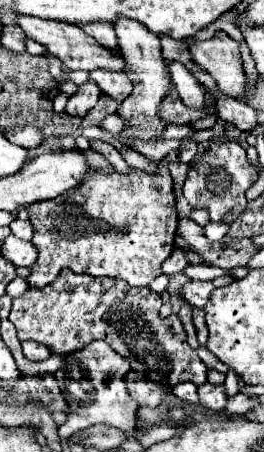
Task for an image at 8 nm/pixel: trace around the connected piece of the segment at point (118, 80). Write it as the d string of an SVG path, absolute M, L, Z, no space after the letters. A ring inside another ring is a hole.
M96 69L90 73L90 79L96 81L100 89L116 103L122 103L132 93L132 83L124 73L104 73L102 69Z

